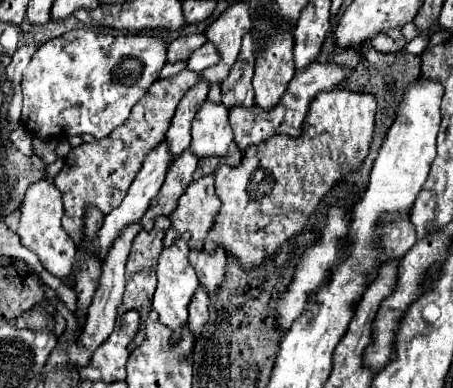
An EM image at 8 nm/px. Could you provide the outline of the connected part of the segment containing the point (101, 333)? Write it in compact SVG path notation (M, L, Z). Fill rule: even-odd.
M134 223L134 225L128 225L126 229L120 231L118 239L114 241L114 245L110 245L104 261L102 261L102 275L98 279L98 289L94 293L94 299L92 299L92 305L88 307L88 315L86 315L86 327L84 331L80 333L80 345L86 347L86 349L98 349L98 345L102 345L102 341L112 333L114 329L114 323L116 323L116 317L118 317L118 305L122 301L122 295L124 295L124 265L126 265L126 257L130 253L130 243L132 239L138 235L138 231L142 229L140 223Z

